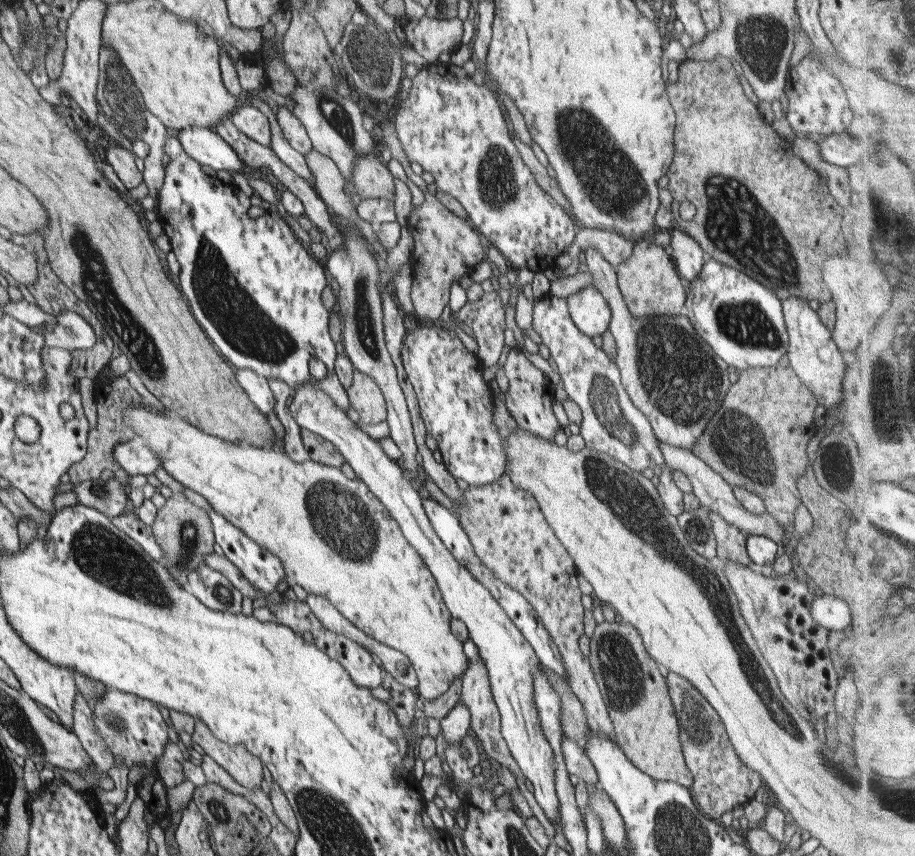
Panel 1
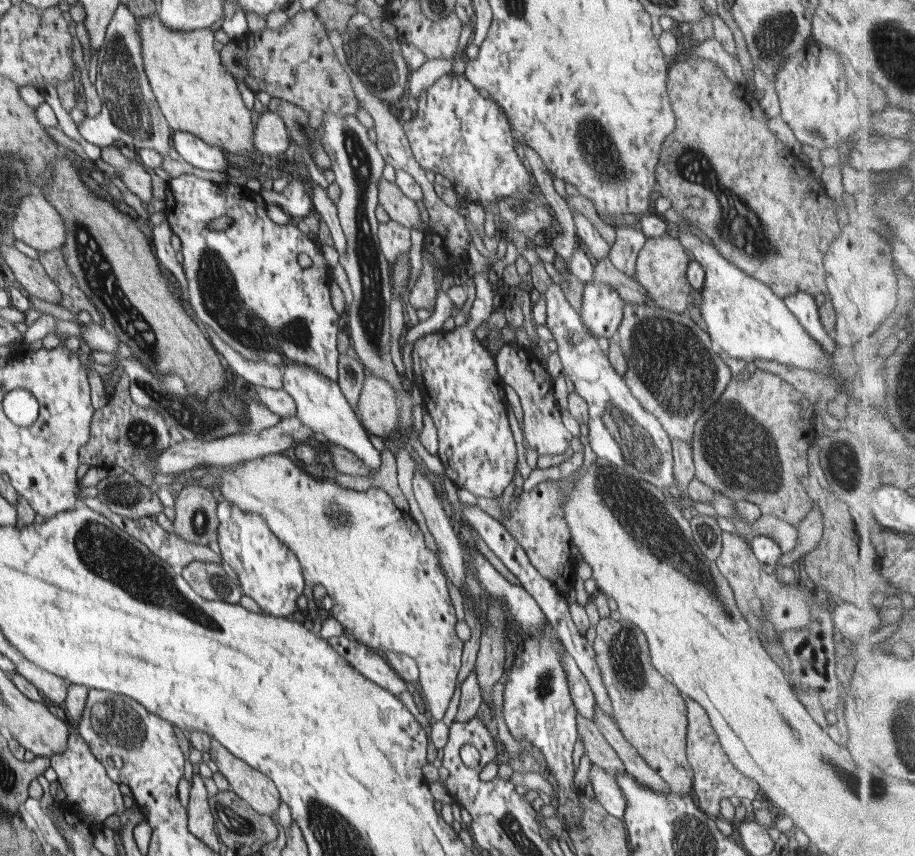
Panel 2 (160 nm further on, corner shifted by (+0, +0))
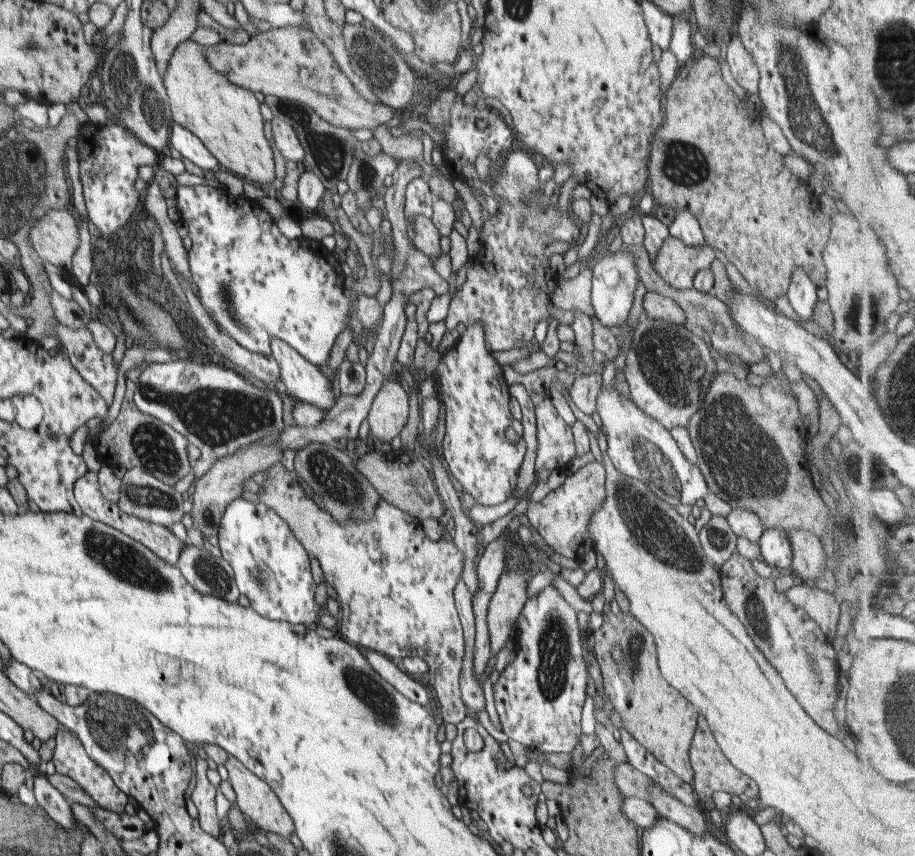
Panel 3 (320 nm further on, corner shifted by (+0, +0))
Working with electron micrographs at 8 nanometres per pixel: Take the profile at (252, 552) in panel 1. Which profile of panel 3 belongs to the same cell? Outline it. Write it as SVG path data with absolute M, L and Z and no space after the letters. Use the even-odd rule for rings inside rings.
M238 498L226 508L219 522L217 536L221 553L234 572L234 580L239 592L248 598L250 607L270 620L282 620L290 624L313 627L313 624L319 620L318 614L321 613L321 609L325 609L325 604L316 602L317 585L312 578L315 565L283 518L262 503L254 504Z

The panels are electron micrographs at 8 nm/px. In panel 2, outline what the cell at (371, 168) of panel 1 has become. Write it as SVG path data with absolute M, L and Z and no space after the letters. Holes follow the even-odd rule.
M381 178L379 182L379 204L389 214L389 218L406 228L418 228L421 223L420 210L416 201L408 198L395 182Z

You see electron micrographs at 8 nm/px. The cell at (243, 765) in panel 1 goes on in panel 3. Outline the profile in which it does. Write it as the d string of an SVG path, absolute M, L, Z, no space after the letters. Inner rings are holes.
M230 754L225 767L228 770L229 783L233 786L236 793L235 804L239 806L239 809L257 824L259 828L289 839L295 832L295 824L282 806L276 793L268 786L268 783L250 772L237 758Z

